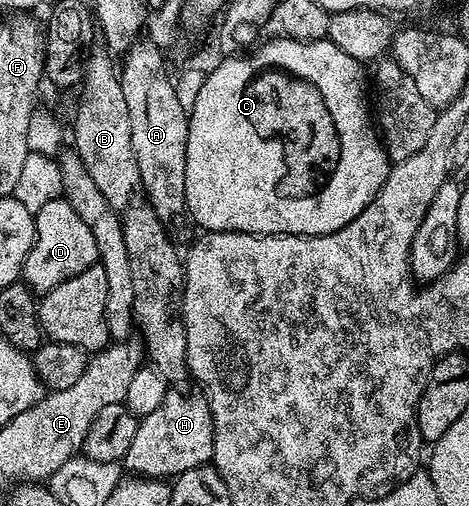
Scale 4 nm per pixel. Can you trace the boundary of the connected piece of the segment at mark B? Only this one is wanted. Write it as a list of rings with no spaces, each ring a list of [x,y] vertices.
[[[91,49],[86,59],[86,71],[82,73],[81,90],[82,103],[74,118],[73,149],[80,156],[84,168],[88,168],[88,176],[92,176],[111,210],[121,212],[135,201],[137,194],[134,193],[139,193],[142,181],[136,152],[132,152],[128,100],[124,100],[124,88],[115,59],[105,49]]]

